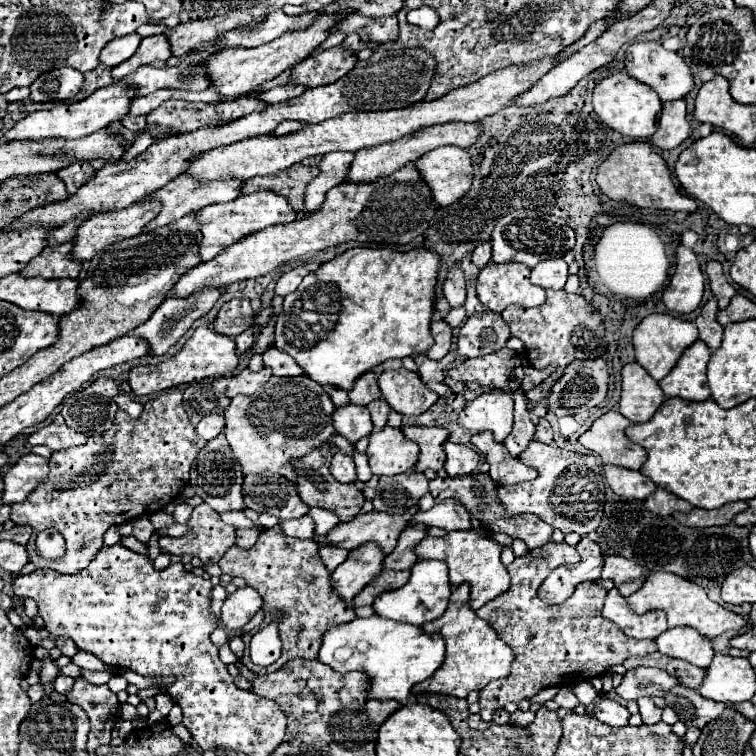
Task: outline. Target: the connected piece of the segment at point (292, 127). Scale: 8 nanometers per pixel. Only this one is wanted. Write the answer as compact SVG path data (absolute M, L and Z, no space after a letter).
M285 120L283 124L279 124L279 128L275 128L275 134L277 136L283 136L283 134L291 134L291 132L297 132L301 130L305 124L299 124L299 120Z

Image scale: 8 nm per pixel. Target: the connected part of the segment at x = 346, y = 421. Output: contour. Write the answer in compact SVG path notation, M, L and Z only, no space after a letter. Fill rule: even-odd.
M351 402L335 408L333 424L335 424L335 430L341 436L345 436L351 444L355 444L359 438L371 434L371 430L373 430L373 422L369 418L367 408L351 404Z

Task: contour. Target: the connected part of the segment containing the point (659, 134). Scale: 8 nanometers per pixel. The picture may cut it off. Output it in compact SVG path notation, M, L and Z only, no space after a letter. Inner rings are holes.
M685 100L663 102L663 112L659 118L659 128L651 138L651 144L661 150L677 148L691 134L691 126L687 122Z

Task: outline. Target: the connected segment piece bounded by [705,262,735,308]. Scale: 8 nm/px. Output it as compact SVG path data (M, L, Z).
M709 262L705 272L707 272L707 278L709 278L709 288L719 302L719 308L725 308L729 304L729 300L735 296L735 288L725 278L723 268L721 268L719 262Z

